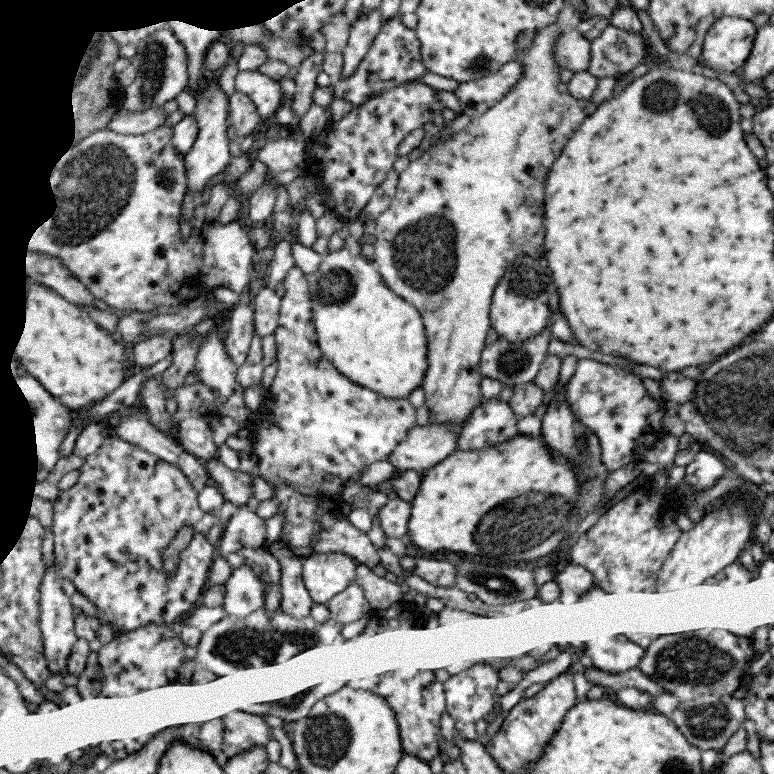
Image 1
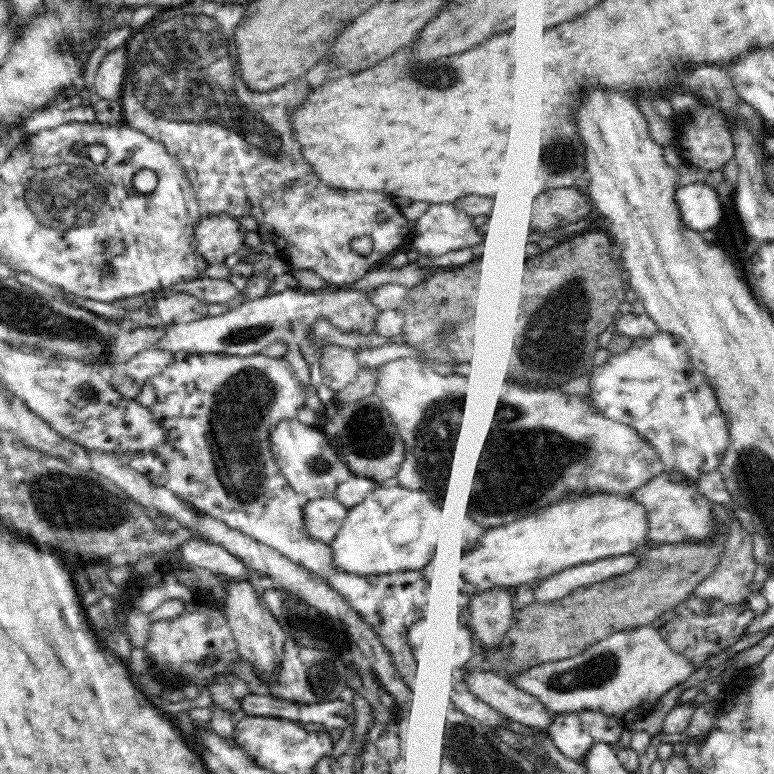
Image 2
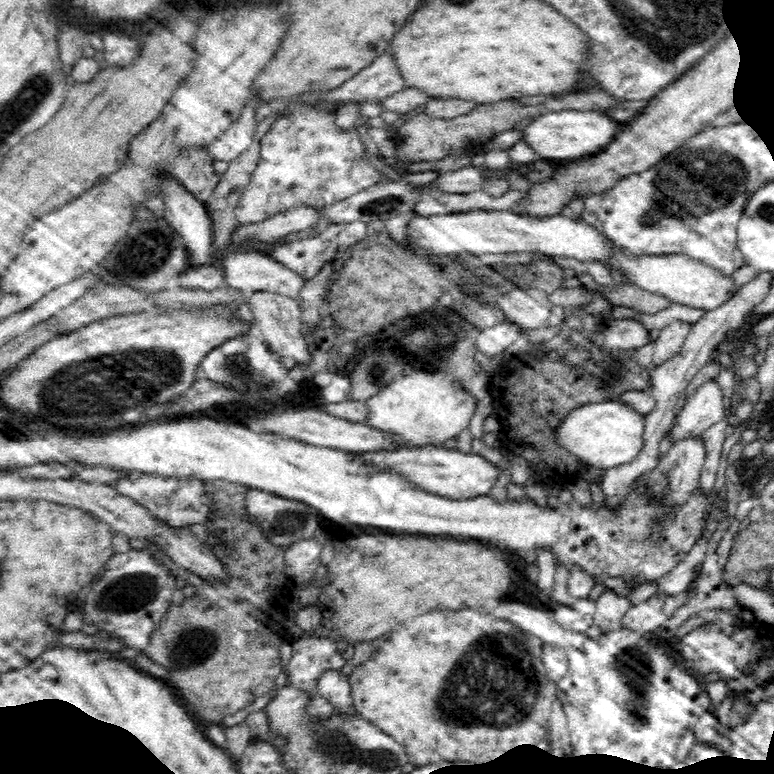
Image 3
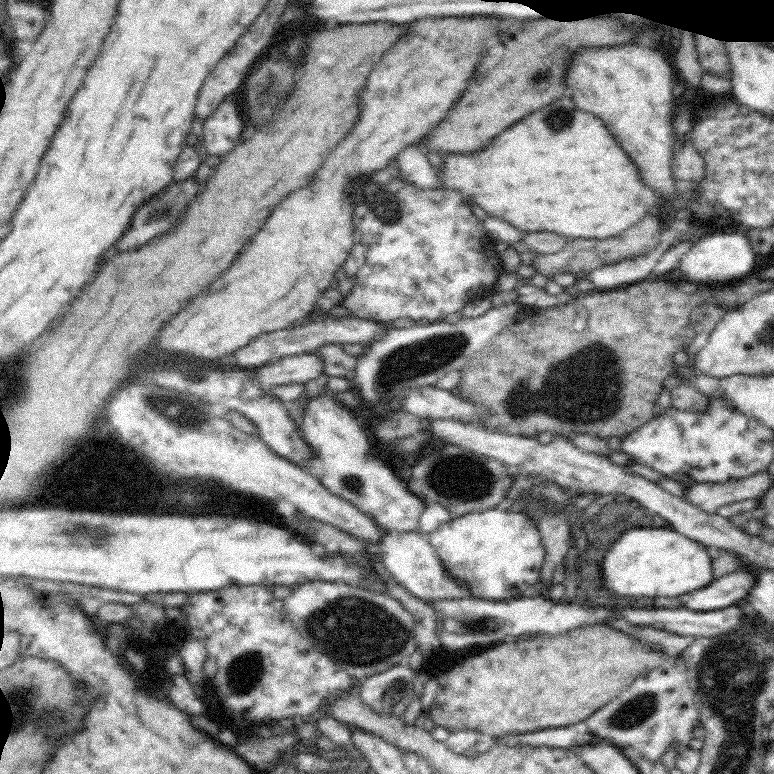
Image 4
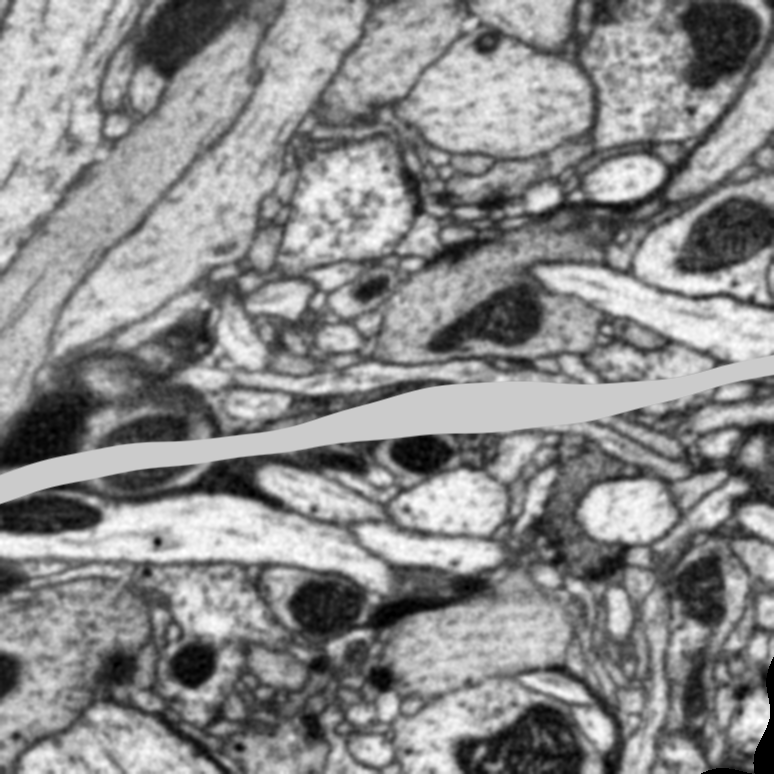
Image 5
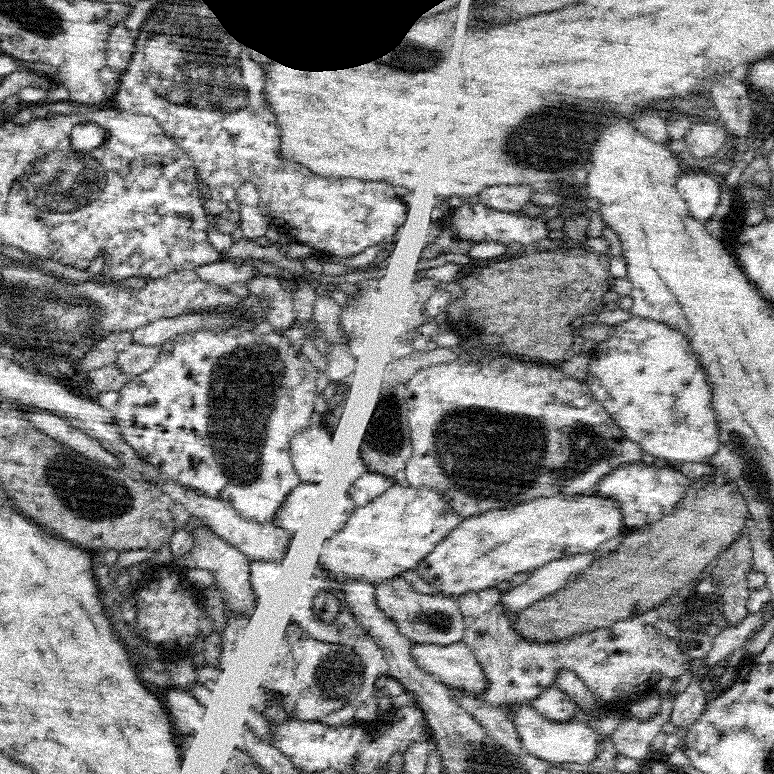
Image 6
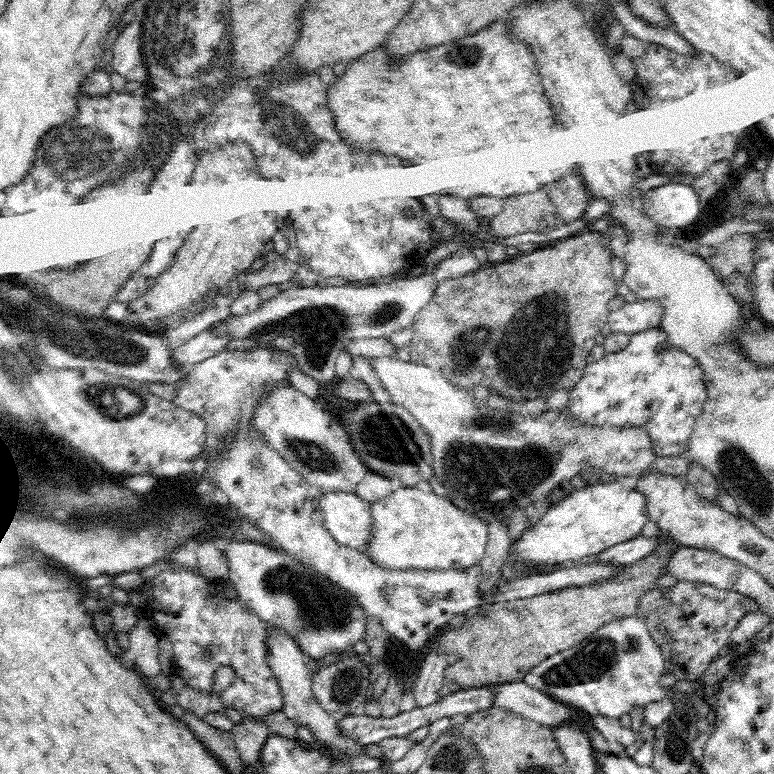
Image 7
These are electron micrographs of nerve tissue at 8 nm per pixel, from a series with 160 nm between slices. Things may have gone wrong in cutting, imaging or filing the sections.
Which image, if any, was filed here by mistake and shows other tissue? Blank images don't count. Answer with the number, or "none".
1

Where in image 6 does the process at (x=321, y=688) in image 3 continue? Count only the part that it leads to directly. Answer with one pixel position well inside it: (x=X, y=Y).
(x=231, y=567)

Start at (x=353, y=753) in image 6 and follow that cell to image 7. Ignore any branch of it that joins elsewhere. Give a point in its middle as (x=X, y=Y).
(x=293, y=766)

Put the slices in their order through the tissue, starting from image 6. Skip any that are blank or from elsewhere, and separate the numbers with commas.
6, 2, 7, 4, 5, 3

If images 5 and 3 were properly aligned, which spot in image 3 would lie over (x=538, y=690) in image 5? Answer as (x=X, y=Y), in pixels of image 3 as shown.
(x=489, y=625)

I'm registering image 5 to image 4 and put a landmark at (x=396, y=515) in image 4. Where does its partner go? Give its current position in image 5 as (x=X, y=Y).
(x=342, y=482)

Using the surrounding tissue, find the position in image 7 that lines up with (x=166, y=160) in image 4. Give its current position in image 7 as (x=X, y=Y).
(x=83, y=97)

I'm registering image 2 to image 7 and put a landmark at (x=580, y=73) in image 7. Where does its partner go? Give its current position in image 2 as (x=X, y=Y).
(x=600, y=104)

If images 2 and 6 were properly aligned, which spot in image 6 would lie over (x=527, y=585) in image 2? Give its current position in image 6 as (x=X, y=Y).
(x=519, y=571)

